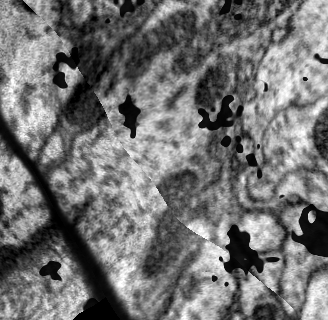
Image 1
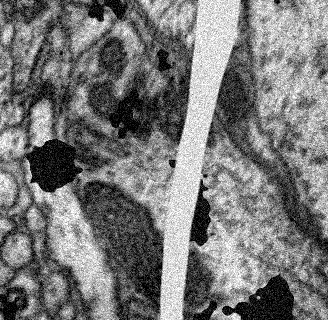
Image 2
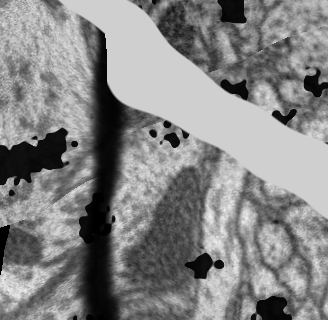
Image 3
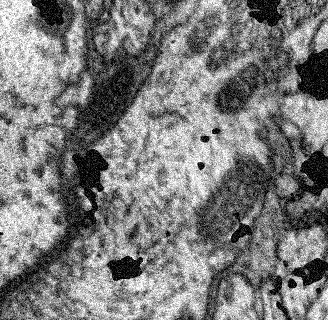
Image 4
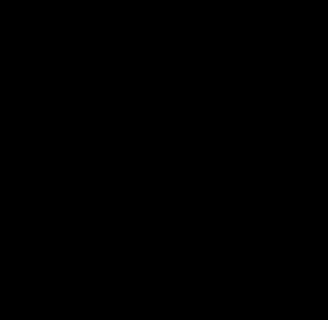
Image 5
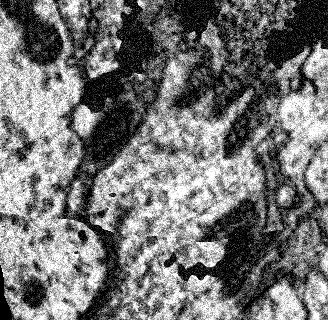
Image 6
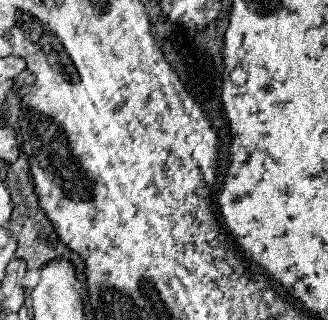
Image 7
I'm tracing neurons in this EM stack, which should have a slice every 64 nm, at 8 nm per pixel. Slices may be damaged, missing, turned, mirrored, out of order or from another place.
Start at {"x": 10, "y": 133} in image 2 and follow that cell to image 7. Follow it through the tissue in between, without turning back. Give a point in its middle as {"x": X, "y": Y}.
{"x": 4, "y": 145}

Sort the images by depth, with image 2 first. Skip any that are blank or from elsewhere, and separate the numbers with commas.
2, 3, 1, 6, 4, 7

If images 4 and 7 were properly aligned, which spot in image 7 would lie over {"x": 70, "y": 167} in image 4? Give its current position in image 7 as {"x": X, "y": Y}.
{"x": 227, "y": 148}

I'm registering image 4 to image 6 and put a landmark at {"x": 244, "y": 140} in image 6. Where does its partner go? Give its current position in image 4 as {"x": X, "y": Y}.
{"x": 234, "y": 106}

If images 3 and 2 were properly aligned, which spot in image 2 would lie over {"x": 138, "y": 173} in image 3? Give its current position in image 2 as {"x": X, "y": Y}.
{"x": 153, "y": 174}

